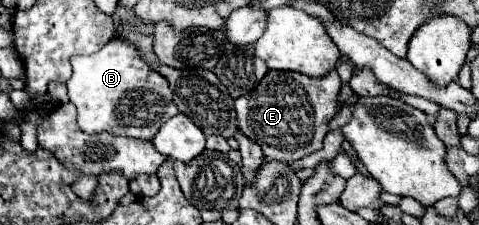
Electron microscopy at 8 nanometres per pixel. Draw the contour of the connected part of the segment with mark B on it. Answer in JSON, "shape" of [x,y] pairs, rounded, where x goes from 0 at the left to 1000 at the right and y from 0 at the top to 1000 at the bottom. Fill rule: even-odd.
{"shape":[[[253,173],[228,182],[194,244],[148,253],[148,298],[152,333],[140,360],[144,449],[161,476],[161,547],[173,591],[223,582],[311,627],[353,520],[374,502],[349,351],[294,271],[286,218]],[[269,404],[282,422],[265,422]]]}

